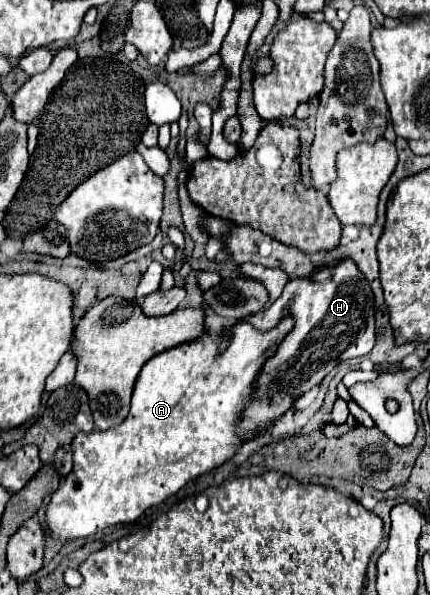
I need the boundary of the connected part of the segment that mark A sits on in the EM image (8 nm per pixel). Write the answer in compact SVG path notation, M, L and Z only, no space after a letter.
M284 319L270 331L254 331L248 323L240 323L232 329L232 343L222 355L218 355L218 343L228 335L226 331L216 337L206 333L206 339L200 339L198 343L184 343L182 347L174 347L150 359L138 375L126 421L108 431L78 433L74 437L72 473L64 477L46 511L52 535L56 539L70 541L94 535L110 525L132 523L146 509L160 505L164 499L174 495L190 479L228 461L244 443L236 435L234 425L238 413L252 397L254 375L258 373L258 367L262 367L262 363L276 351L278 343L282 343L292 325L292 319Z

